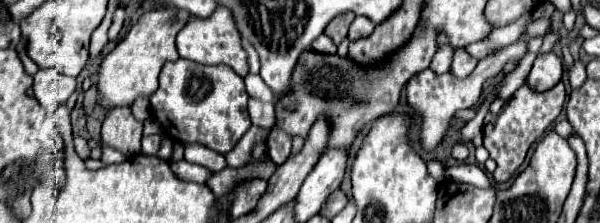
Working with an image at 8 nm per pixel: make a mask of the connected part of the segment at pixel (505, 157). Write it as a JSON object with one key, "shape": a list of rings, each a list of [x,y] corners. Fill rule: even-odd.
{"shape":[[[560,81],[548,91],[534,91],[528,83],[522,83],[522,87],[516,89],[516,93],[502,105],[496,121],[486,123],[483,132],[484,147],[488,149],[490,157],[498,163],[494,171],[494,181],[506,181],[526,159],[526,153],[534,141],[538,141],[544,131],[554,123],[554,119],[560,115],[564,105],[564,83]]]}

